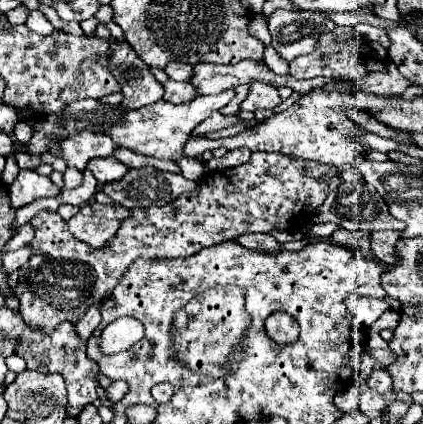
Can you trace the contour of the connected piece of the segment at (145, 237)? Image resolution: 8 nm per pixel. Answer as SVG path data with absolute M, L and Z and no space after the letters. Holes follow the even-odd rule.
M254 152L248 164L210 172L200 178L200 194L184 194L176 202L166 206L152 206L144 210L132 210L132 218L124 220L116 236L104 248L92 248L80 240L76 240L66 222L60 218L58 212L42 210L32 218L32 226L36 230L32 244L30 260L20 268L20 280L16 286L16 298L20 300L20 314L24 322L32 328L42 330L44 334L52 334L56 326L62 322L78 322L92 304L100 304L112 296L112 290L118 286L122 274L136 258L148 260L164 260L164 258L188 258L200 252L206 246L214 246L220 242L228 242L238 238L238 234L252 234L252 232L272 232L272 230L286 230L298 232L304 220L310 220L314 210L326 200L326 196L340 186L338 170L334 166L326 166L320 162L308 162L300 158L292 158L286 154L270 154L270 152ZM320 176L326 176L326 182L320 182Z

